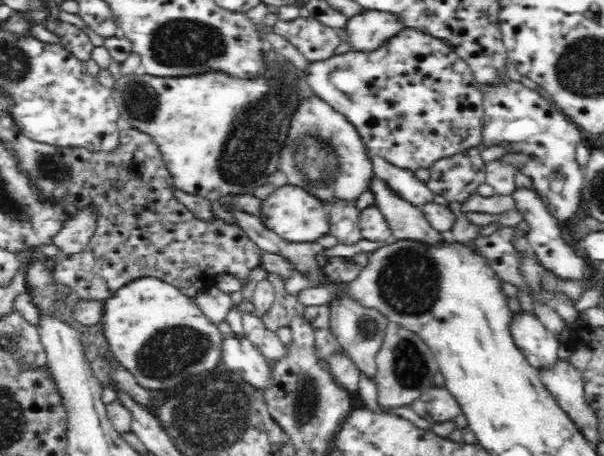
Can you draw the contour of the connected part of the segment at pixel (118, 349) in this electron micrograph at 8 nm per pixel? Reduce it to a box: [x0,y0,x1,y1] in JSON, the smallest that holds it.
[100,276,226,390]

